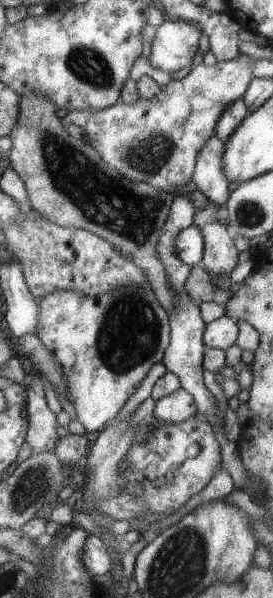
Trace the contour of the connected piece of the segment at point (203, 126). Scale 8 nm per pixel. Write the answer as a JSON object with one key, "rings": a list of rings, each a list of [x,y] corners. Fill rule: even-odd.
{"rings":[[[243,53],[236,60],[217,62],[215,66],[201,63],[170,81],[154,98],[139,97],[134,104],[124,104],[120,99],[118,104],[98,112],[90,110],[69,112],[68,116],[63,118],[63,123],[76,123],[83,127],[87,134],[86,140],[98,150],[102,160],[116,172],[124,174],[128,180],[148,182],[162,192],[170,192],[172,196],[184,195],[195,187],[193,178],[198,158],[206,142],[216,136],[218,122],[226,114],[228,106],[234,106],[234,102],[245,97],[250,84],[255,80],[252,64],[256,64],[256,60]],[[175,188],[178,189],[177,193],[173,193]]]}

